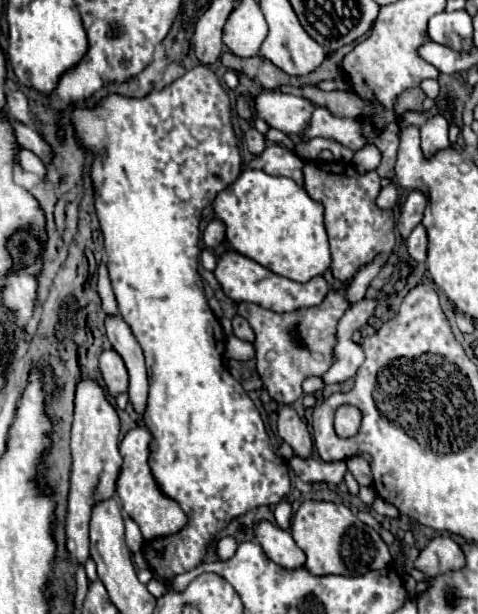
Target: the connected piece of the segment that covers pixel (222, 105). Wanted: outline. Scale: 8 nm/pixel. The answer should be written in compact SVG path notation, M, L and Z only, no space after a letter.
M206 65L190 69L162 91L152 91L142 99L110 95L96 109L74 109L72 113L78 139L96 153L92 165L96 215L104 235L106 265L118 311L146 357L150 393L144 423L154 437L150 443L150 467L160 489L178 501L190 517L180 533L144 543L150 571L166 583L178 573L200 565L208 539L230 519L260 505L276 505L290 491L288 465L270 447L256 405L222 365L226 335L204 297L198 275L200 213L212 203L216 193L240 175L242 159L230 119L230 97L216 73Z

